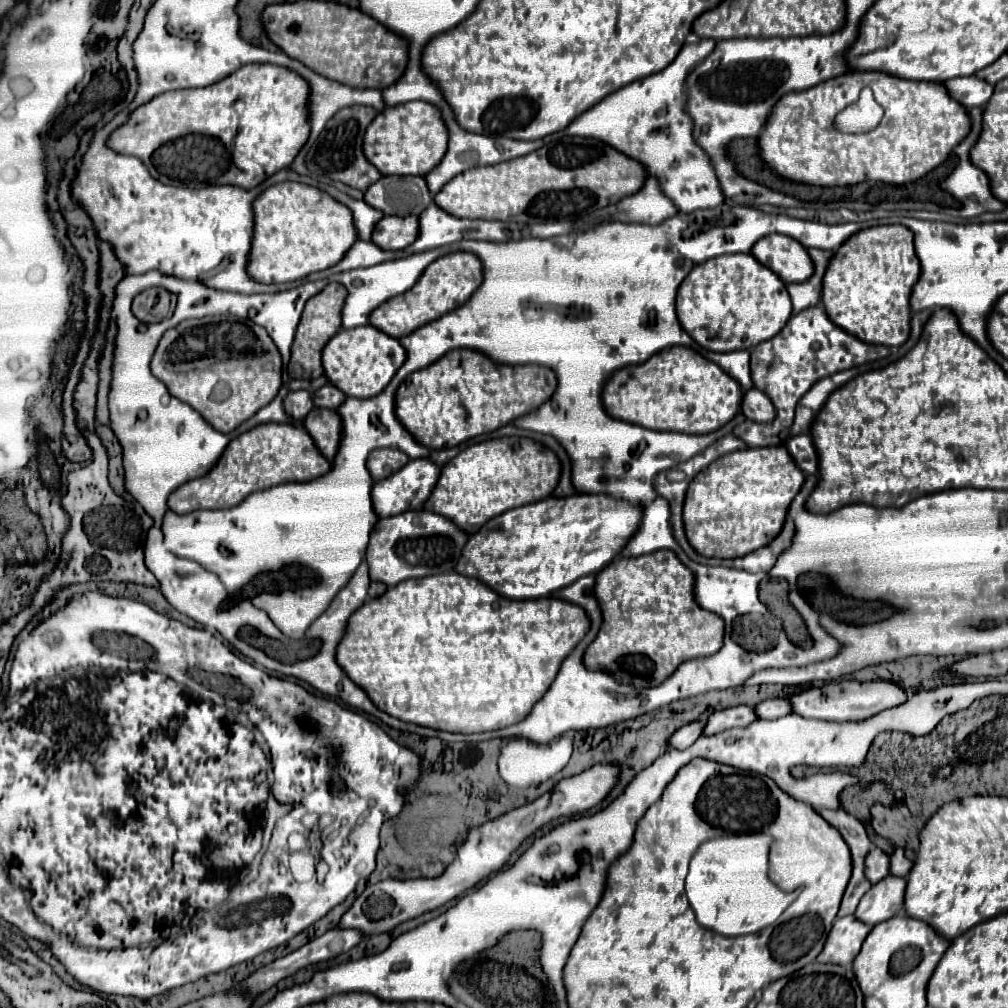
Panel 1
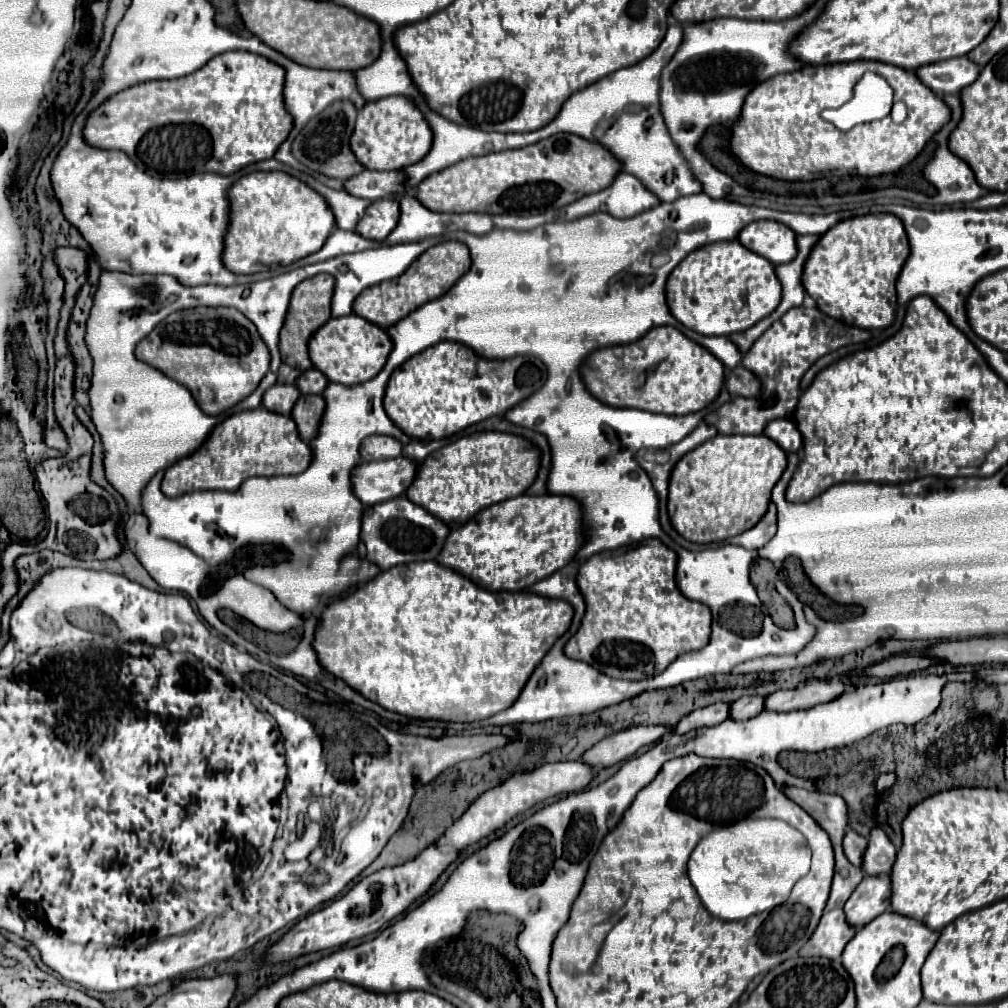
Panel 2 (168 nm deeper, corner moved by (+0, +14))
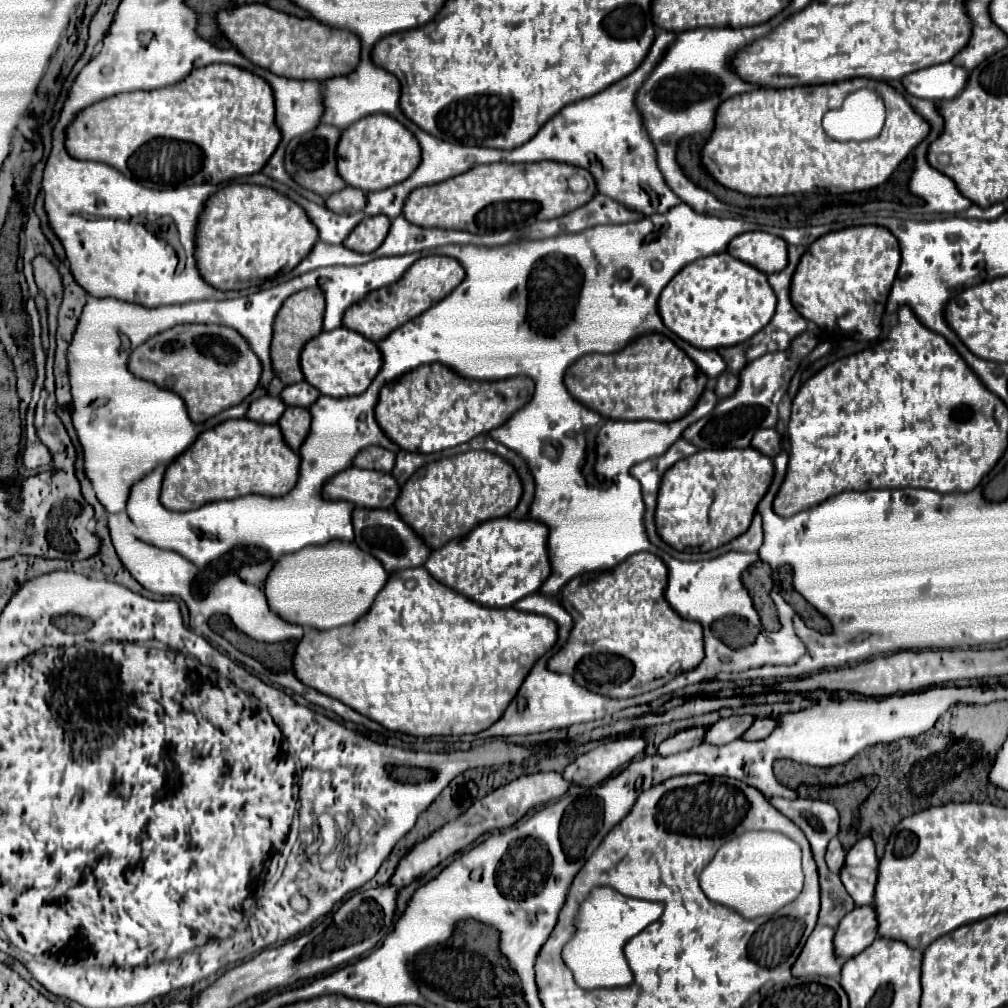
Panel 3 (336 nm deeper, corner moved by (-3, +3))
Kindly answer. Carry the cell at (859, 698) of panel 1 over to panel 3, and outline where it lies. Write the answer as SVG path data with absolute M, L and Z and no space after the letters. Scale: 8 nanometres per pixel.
M760 718L760 720L756 720L750 726L750 730L742 738L746 738L746 740L760 740L760 738L768 736L772 732L772 728L776 728L776 724L778 724L778 720L774 720L774 718Z

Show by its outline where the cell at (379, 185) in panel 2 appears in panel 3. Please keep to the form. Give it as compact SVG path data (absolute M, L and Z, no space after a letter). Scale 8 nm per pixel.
M352 186L332 194L326 200L326 206L332 212L348 212L348 214L356 214L364 210L364 204L366 204L366 192L360 192L358 188L352 188Z

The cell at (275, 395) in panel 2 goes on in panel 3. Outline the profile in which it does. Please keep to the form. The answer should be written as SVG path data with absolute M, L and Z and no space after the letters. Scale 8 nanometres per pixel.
M262 396L258 400L254 400L248 408L248 418L254 422L264 422L264 424L278 424L280 416L284 414L286 404L282 398L274 398L274 396Z

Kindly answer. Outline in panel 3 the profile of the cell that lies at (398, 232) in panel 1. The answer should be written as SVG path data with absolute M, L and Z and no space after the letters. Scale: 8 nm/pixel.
M366 216L352 230L352 236L348 236L344 240L344 244L354 252L370 254L376 248L380 248L380 244L388 236L388 230L390 230L390 218L388 216Z

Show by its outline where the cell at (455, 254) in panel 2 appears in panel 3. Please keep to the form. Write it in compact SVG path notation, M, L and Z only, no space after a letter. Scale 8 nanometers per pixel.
M450 256L420 258L410 266L410 270L406 272L406 276L402 276L400 282L374 290L364 300L352 304L344 314L344 326L354 332L364 334L368 340L380 342L390 332L394 332L396 328L406 324L408 320L420 316L430 306L444 300L464 280L464 276L466 276L466 272L456 258L450 258Z

